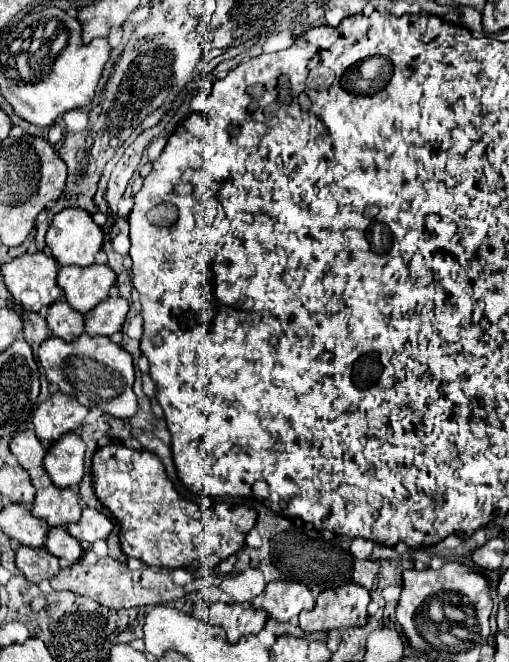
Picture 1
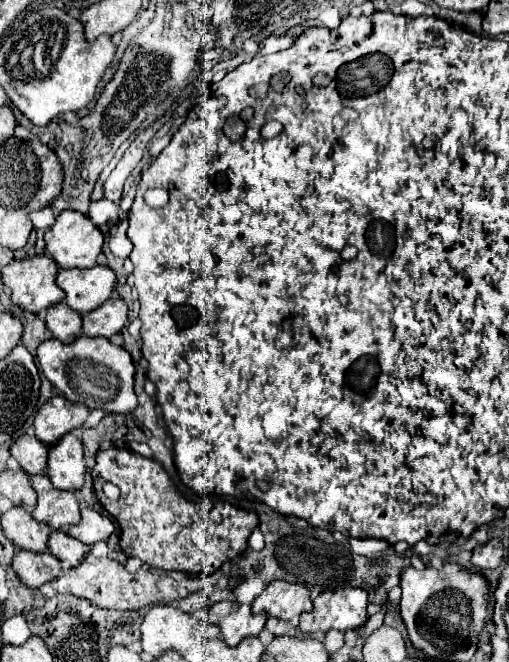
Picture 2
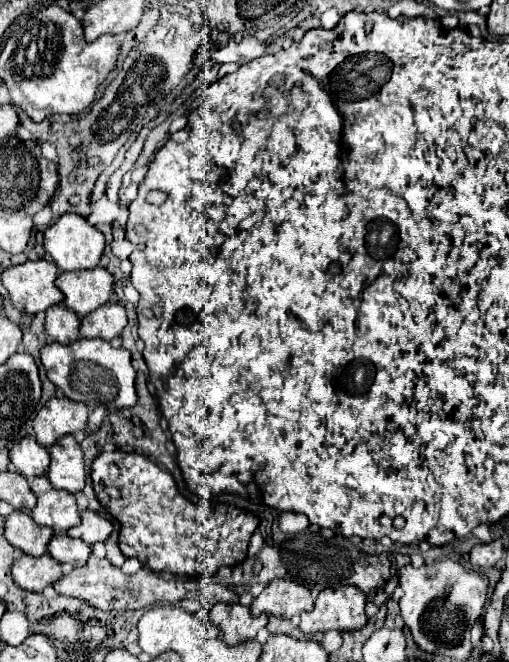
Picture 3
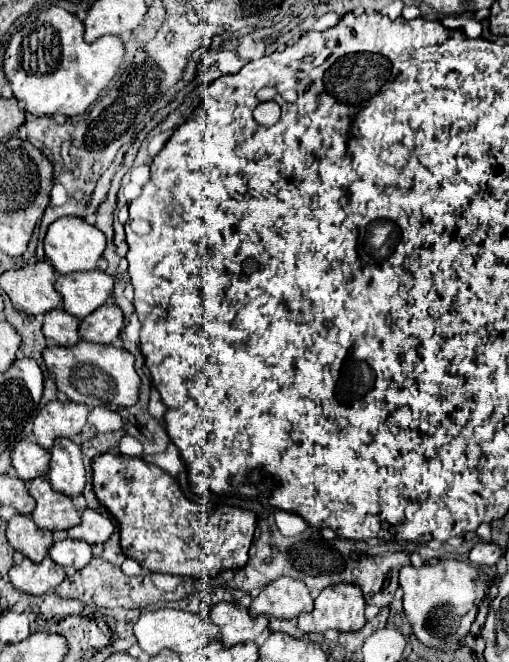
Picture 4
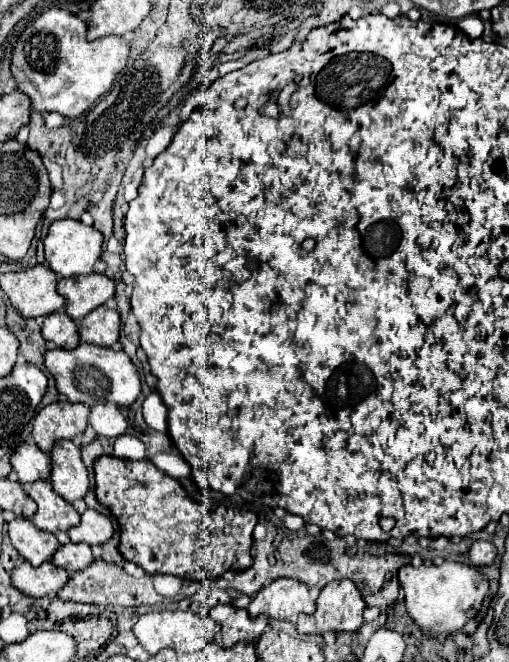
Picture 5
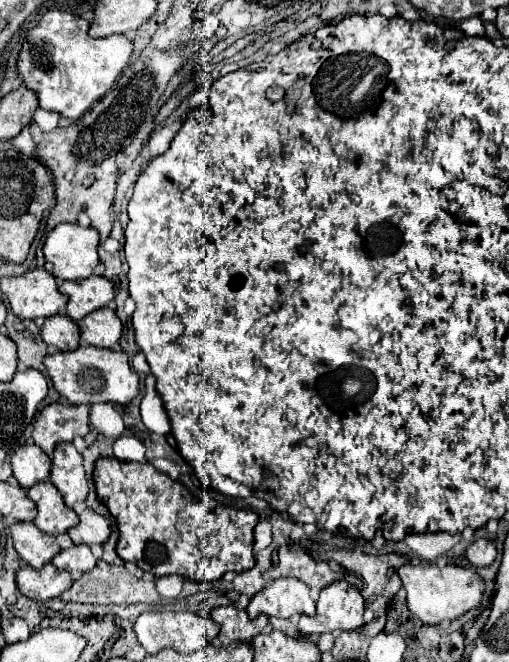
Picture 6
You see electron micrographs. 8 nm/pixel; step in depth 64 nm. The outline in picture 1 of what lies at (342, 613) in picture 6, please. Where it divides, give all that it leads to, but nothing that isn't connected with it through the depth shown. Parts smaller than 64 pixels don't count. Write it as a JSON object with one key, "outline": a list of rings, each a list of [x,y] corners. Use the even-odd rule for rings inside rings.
{"outline":[[[356,584],[324,590],[318,594],[314,610],[300,614],[300,628],[306,634],[312,634],[334,628],[364,626],[368,622],[368,604],[368,590]]]}

